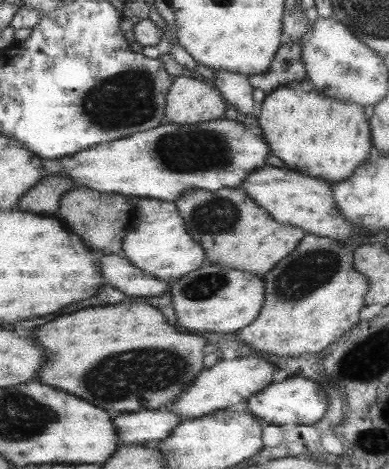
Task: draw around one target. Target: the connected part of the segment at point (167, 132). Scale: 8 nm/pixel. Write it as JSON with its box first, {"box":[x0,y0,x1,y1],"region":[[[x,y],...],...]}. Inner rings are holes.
{"box":[42,118,269,202],"region":[[[220,118],[189,125],[163,122],[156,128],[42,163],[46,176],[68,175],[76,187],[173,202],[188,190],[214,192],[220,188],[236,188],[250,172],[267,166],[264,159],[268,155],[269,146],[262,134],[254,134],[242,123]]]}

